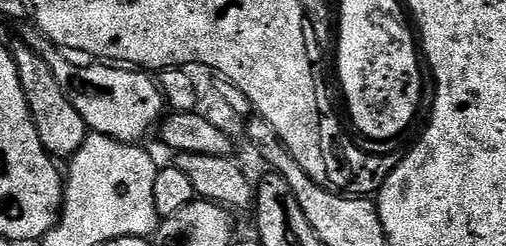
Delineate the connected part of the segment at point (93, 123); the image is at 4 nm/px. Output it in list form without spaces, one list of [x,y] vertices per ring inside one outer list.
[[[29,28],[20,33],[21,40],[34,48],[48,67],[52,67],[52,75],[56,75],[60,87],[66,90],[72,107],[80,111],[80,119],[84,119],[87,130],[117,141],[138,143],[150,128],[151,132],[161,122],[167,108],[166,99],[162,96],[159,82],[155,78],[153,81],[149,72],[119,67],[114,63],[73,65],[66,58],[67,54],[43,37],[37,28]]]

